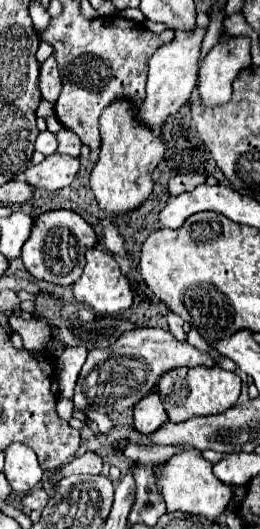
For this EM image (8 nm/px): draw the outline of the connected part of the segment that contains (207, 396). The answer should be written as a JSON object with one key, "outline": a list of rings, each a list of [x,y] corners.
{"outline":[[[194,366],[194,368],[176,368],[170,374],[164,374],[158,384],[156,392],[160,392],[164,408],[168,412],[168,418],[172,422],[184,422],[192,416],[206,416],[206,414],[220,414],[232,408],[238,402],[240,396],[240,386],[242,380],[236,372],[228,372],[222,368],[204,368],[204,366]]]}

